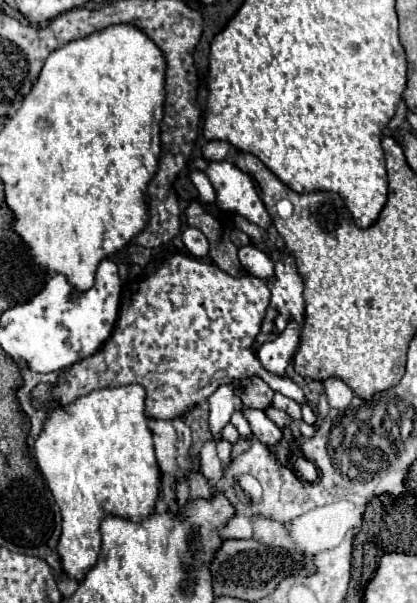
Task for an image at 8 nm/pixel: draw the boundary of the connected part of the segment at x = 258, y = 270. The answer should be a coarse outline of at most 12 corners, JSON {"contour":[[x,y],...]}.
{"contour":[[242,246],[238,258],[248,274],[270,282],[274,262],[256,246]]}

